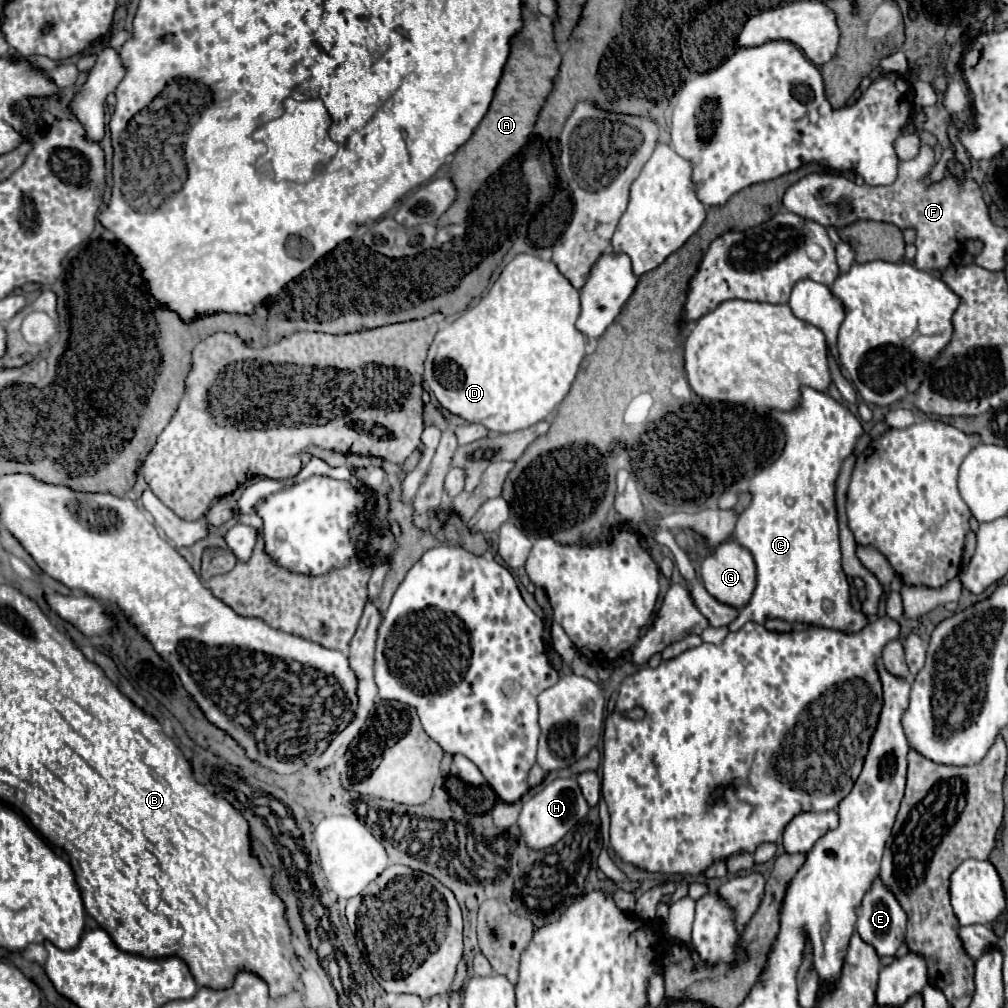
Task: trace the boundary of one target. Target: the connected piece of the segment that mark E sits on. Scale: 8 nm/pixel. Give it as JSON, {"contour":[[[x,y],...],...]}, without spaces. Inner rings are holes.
{"contour":[[[876,879],[872,889],[864,895],[862,907],[858,909],[856,931],[864,941],[876,947],[878,955],[894,957],[904,943],[906,915],[880,879]]]}

